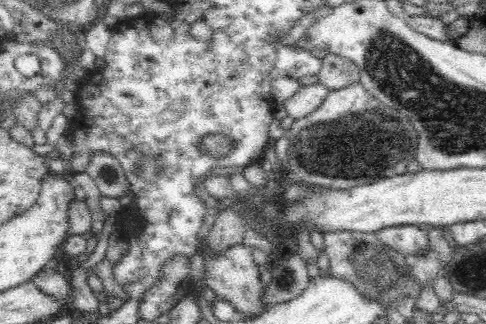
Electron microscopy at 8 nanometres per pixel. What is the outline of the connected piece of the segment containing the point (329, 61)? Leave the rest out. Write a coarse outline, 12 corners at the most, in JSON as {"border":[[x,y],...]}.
{"border":[[336,55],[322,59],[318,80],[329,91],[360,78],[356,64]]}

